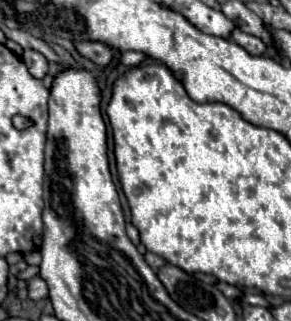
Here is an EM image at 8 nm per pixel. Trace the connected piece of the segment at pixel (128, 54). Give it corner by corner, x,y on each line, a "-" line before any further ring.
125,51
125,53
121,55
121,63
127,65
127,67
141,65
145,59
147,59
147,55
143,55
143,53
139,53
139,51

